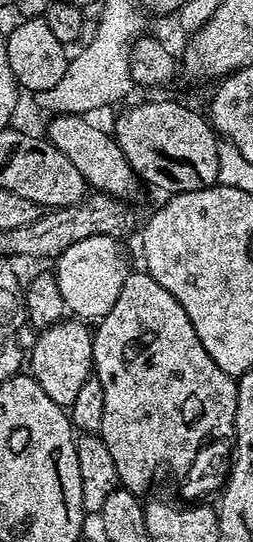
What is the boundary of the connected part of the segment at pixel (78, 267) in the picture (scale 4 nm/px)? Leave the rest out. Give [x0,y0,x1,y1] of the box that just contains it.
[53,236,129,320]

